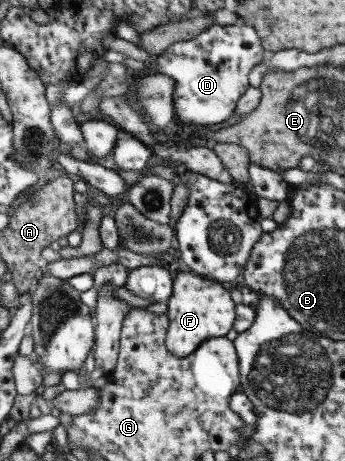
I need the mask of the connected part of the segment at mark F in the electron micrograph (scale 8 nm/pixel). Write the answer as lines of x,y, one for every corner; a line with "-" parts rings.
179,272
172,280
172,290
167,299
164,344
168,352
178,358
192,354
202,340
224,337
232,328
235,304
228,290
218,281
190,272

